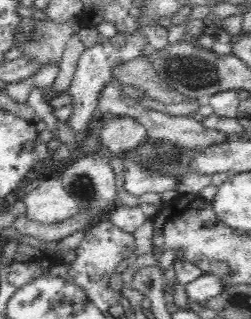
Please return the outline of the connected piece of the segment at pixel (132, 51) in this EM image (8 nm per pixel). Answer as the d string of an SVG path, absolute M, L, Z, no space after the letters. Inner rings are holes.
M136 30L136 32L128 34L126 44L119 49L114 49L109 42L105 44L97 43L94 47L85 49L80 55L75 73L73 74L73 80L68 90L69 95L72 96L72 113L65 120L65 123L74 131L76 138L74 146L80 146L87 138L86 127L88 126L88 122L98 115L98 96L104 90L104 86L110 84L114 79L112 78L112 70L118 64L124 64L124 62L140 57L148 46L147 37L143 34L138 34Z

